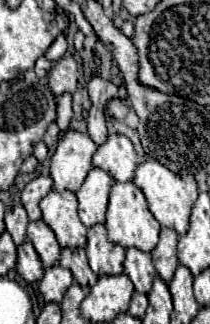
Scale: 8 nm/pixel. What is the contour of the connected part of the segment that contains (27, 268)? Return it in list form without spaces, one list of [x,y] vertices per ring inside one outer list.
[[[29,241],[17,245],[17,273],[27,283],[39,281],[43,277],[43,263],[41,263],[35,247]]]

